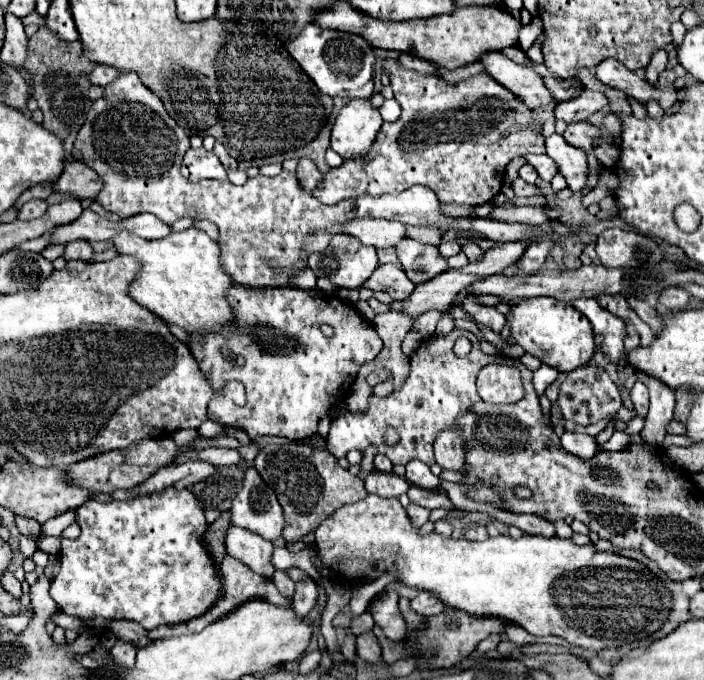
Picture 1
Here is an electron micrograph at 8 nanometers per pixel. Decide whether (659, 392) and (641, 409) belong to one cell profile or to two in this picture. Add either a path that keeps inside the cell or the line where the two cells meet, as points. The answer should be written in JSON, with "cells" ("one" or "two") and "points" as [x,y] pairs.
{"cells":"two","points":[[638,381],[643,382],[648,387],[649,390],[649,410],[647,416],[645,417]]}

